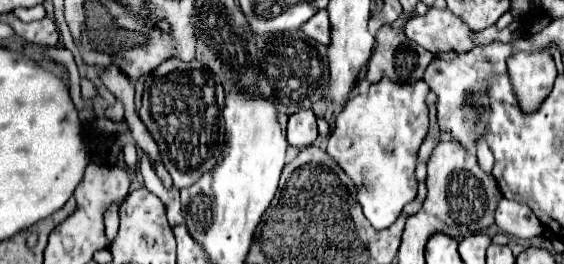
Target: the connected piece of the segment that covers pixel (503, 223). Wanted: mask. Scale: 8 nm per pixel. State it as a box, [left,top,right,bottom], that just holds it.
[496,199,542,239]

